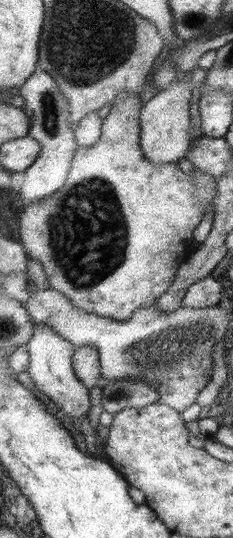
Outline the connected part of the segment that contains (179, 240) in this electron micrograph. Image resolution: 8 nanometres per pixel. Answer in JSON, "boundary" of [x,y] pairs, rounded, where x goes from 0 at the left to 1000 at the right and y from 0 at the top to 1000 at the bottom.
{"boundary":[[[515,171],[485,190],[472,212],[455,216],[438,230],[438,245],[429,257],[373,273],[330,273],[305,297],[305,310],[283,333],[283,342],[240,353],[223,364],[189,368],[189,372],[146,374],[103,381],[103,390],[86,398],[82,433],[99,463],[129,480],[163,483],[180,491],[189,506],[219,528],[219,535],[262,543],[305,558],[313,567],[348,572],[361,580],[408,586],[446,586],[481,595],[528,597],[549,595],[579,572],[652,571],[665,561],[738,532],[742,520],[760,515],[764,500],[777,491],[798,485],[824,470],[811,463],[824,459],[824,431],[867,413],[880,400],[880,387],[850,375],[850,368],[833,364],[841,349],[824,346],[828,335],[820,327],[794,323],[760,303],[670,305],[639,299],[605,277],[601,257],[601,212],[614,203],[609,182],[601,175],[575,171]]]}

